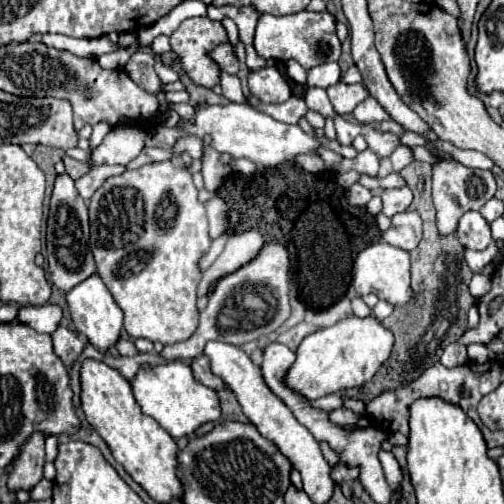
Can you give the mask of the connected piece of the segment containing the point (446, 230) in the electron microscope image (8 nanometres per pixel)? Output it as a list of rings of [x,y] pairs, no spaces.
[[[435,151],[435,153],[437,153],[437,161],[433,163],[433,203],[437,209],[437,231],[439,235],[451,235],[457,227],[459,217],[465,211],[481,209],[483,203],[495,195],[497,185],[491,171],[469,169],[447,153],[441,153],[441,151]]]

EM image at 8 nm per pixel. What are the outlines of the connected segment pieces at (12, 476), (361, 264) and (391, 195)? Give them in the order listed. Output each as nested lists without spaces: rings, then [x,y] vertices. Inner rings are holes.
[[[35,433],[27,445],[23,447],[21,455],[15,461],[13,471],[9,473],[7,489],[17,491],[31,491],[41,479],[43,479],[43,465],[45,465],[45,451],[43,451],[45,437],[41,433]]]
[[[377,241],[365,247],[353,263],[353,287],[359,295],[375,293],[379,299],[387,299],[391,305],[403,305],[411,299],[409,285],[409,253],[391,247],[389,243]]]
[[[399,187],[399,189],[385,189],[381,193],[381,201],[383,201],[383,209],[381,213],[387,217],[393,217],[395,213],[403,213],[409,209],[411,201],[413,201],[413,193],[409,187]]]

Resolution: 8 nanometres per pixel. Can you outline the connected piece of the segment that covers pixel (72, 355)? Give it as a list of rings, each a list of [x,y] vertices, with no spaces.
[[[59,327],[53,335],[53,347],[55,353],[59,355],[59,359],[65,363],[67,369],[71,369],[73,361],[81,355],[81,351],[87,345],[87,339],[81,339],[77,333],[69,331],[67,327]]]

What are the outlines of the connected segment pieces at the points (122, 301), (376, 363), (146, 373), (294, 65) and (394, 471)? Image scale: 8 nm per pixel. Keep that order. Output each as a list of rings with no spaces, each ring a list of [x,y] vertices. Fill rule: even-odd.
[[[163,161],[109,177],[89,199],[89,223],[89,245],[97,263],[97,275],[103,279],[115,303],[123,311],[125,331],[133,339],[143,337],[149,341],[161,341],[163,345],[189,339],[195,333],[199,319],[197,283],[201,281],[201,271],[197,263],[211,247],[205,207],[197,199],[191,173],[175,161]]]
[[[349,315],[339,319],[335,325],[319,329],[307,335],[299,349],[293,367],[285,381],[287,385],[307,399],[319,399],[331,393],[339,393],[351,387],[363,387],[377,369],[389,359],[393,349],[393,335],[373,315],[357,317]]]
[[[169,361],[153,369],[139,369],[131,385],[133,385],[135,399],[141,405],[143,413],[155,419],[175,439],[191,435],[203,423],[217,421],[221,417],[217,393],[201,385],[199,381],[195,381],[191,367],[185,365],[183,361]]]
[[[289,59],[289,61],[285,61],[285,71],[287,71],[287,75],[295,81],[295,83],[305,83],[305,79],[307,79],[307,71],[297,63],[297,61],[293,61],[293,59]]]
[[[381,451],[381,453],[379,453],[379,461],[381,461],[381,467],[383,467],[383,471],[385,471],[385,479],[387,479],[389,487],[391,487],[391,491],[393,491],[393,493],[399,493],[399,491],[401,491],[403,473],[401,473],[401,469],[399,469],[397,459],[393,457],[391,451]]]

